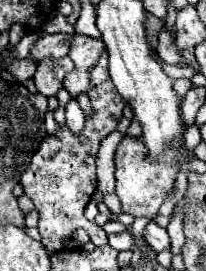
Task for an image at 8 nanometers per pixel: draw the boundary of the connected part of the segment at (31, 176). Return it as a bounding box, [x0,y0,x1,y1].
[21,53,125,255]

